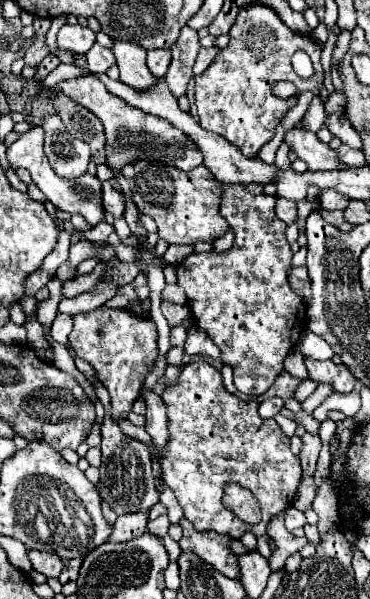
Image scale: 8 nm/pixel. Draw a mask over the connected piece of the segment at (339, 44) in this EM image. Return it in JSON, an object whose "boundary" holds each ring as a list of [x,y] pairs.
{"boundary":[[[340,31],[338,39],[336,39],[336,45],[334,45],[334,51],[332,51],[332,65],[336,67],[338,75],[340,75],[340,61],[346,55],[348,45],[350,45],[350,31]]]}

